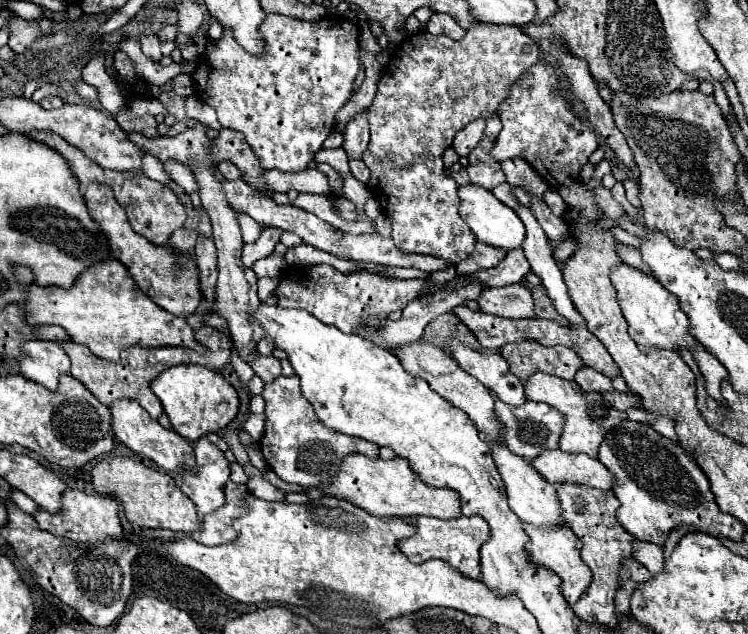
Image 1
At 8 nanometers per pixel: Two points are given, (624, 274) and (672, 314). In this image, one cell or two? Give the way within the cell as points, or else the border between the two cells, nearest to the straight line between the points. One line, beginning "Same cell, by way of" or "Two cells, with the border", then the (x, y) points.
Same cell, by way of (643, 299)

